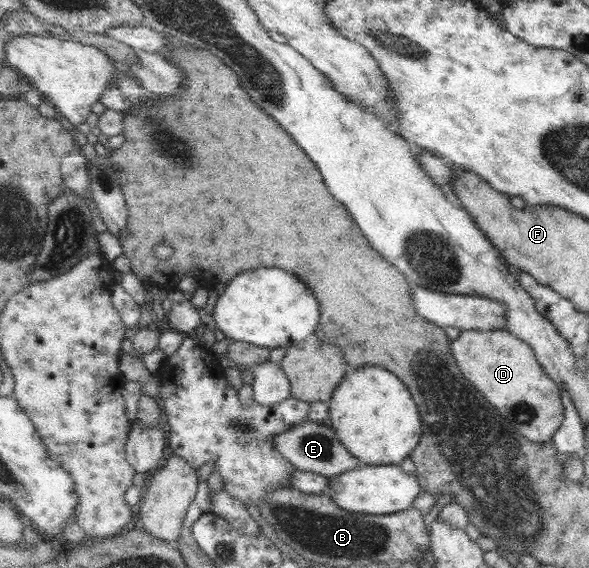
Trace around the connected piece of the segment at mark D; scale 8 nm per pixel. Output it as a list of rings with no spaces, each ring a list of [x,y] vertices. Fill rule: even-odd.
[[[461,330],[451,347],[464,376],[480,387],[480,393],[492,401],[522,435],[535,442],[547,442],[554,437],[564,421],[560,386],[548,377],[529,343],[508,330]]]

